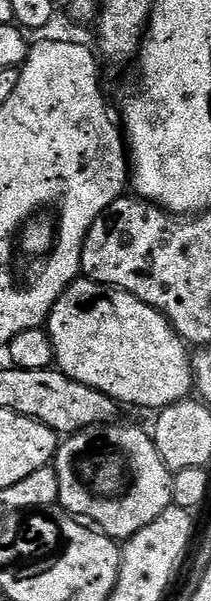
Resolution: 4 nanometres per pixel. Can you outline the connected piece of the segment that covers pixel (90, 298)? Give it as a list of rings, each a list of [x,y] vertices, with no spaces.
[[[79,277],[62,293],[60,300],[56,300],[50,312],[48,333],[57,369],[80,384],[88,384],[88,388],[104,392],[119,404],[127,402],[130,406],[143,406],[146,410],[157,412],[189,399],[195,389],[192,354],[187,343],[159,310],[123,290],[112,290],[99,282]]]

